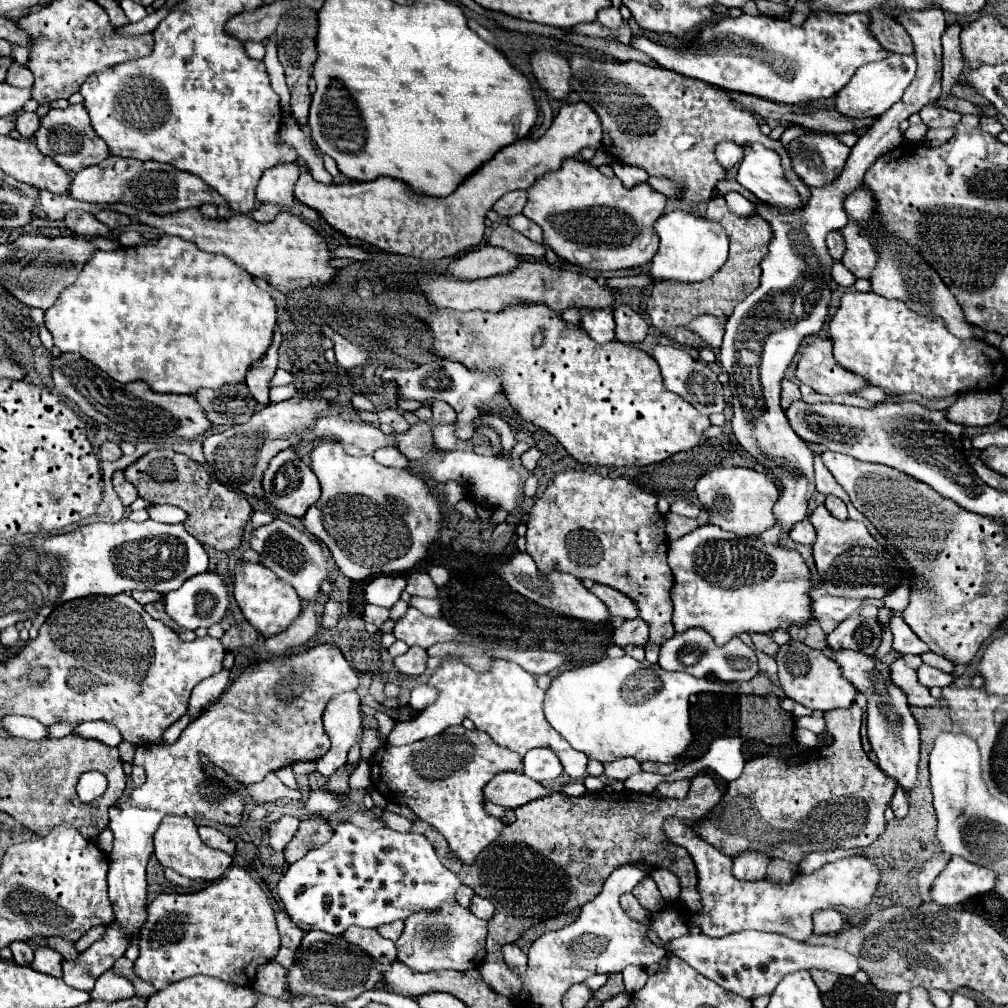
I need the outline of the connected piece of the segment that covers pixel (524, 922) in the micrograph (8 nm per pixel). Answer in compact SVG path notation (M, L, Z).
M708 774L694 776L690 792L682 800L660 800L652 794L630 790L586 792L580 798L552 792L548 798L538 798L516 808L516 822L506 824L500 836L472 864L460 862L438 830L428 828L424 836L432 842L444 866L460 874L464 884L494 904L494 916L488 920L486 950L496 952L504 944L516 942L520 934L538 922L584 906L600 894L612 870L636 860L672 870L682 884L682 906L688 912L698 912L700 894L696 890L698 876L694 862L684 848L664 836L663 824L666 818L676 816L692 829L690 824L704 818L720 798L722 792Z

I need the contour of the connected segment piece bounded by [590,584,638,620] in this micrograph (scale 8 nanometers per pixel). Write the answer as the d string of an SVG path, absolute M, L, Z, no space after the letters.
M594 584L594 586L590 588L590 592L592 592L594 596L598 596L598 598L606 604L606 608L608 608L608 612L610 612L612 616L624 618L624 620L632 620L632 618L638 616L638 610L636 610L634 602L632 602L630 598L626 598L622 592L614 590L614 588L610 588L610 586L604 586L604 584Z

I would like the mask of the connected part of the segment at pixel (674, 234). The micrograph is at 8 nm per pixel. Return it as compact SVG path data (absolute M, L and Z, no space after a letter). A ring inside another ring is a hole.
M674 210L660 216L654 222L660 236L660 248L650 264L650 274L656 280L680 280L680 282L700 282L710 278L728 258L728 236L718 222L704 216Z

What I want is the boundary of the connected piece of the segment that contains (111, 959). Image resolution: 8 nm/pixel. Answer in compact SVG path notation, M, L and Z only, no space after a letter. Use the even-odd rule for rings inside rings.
M116 922L106 926L106 936L92 944L74 960L64 960L64 982L76 990L90 992L100 974L110 970L114 962L126 952L130 940L124 938L124 932Z

